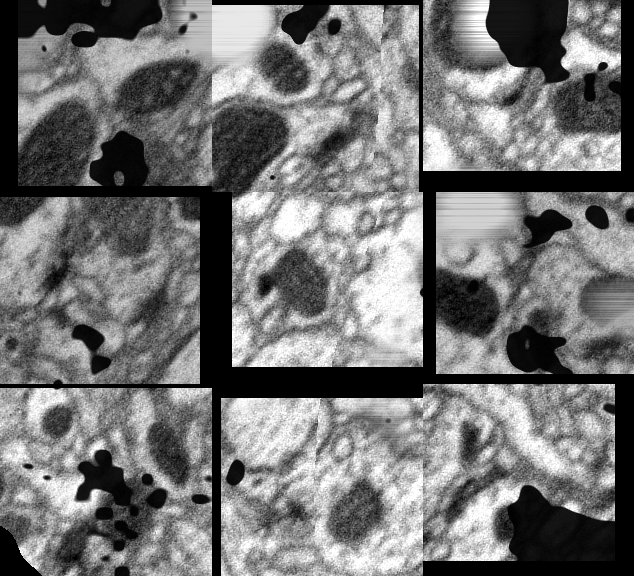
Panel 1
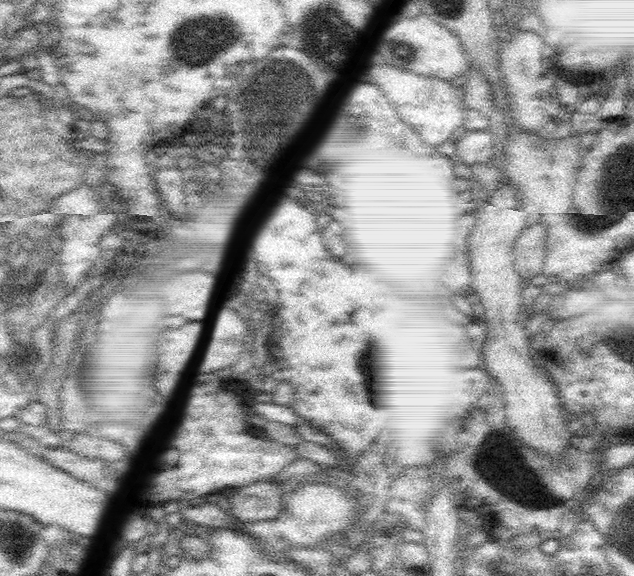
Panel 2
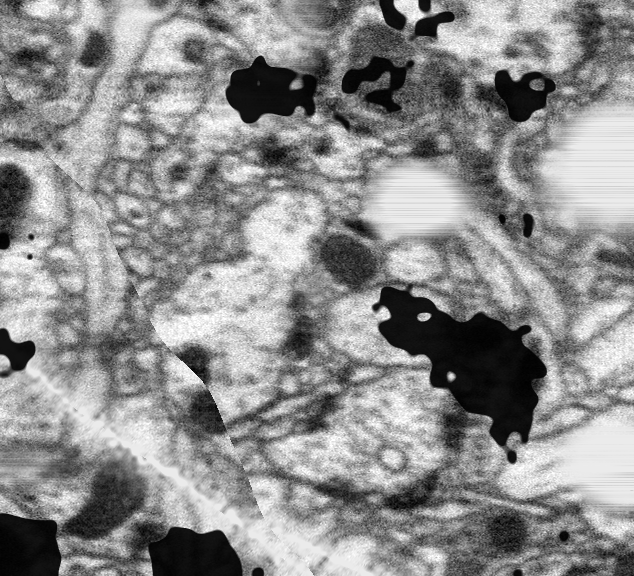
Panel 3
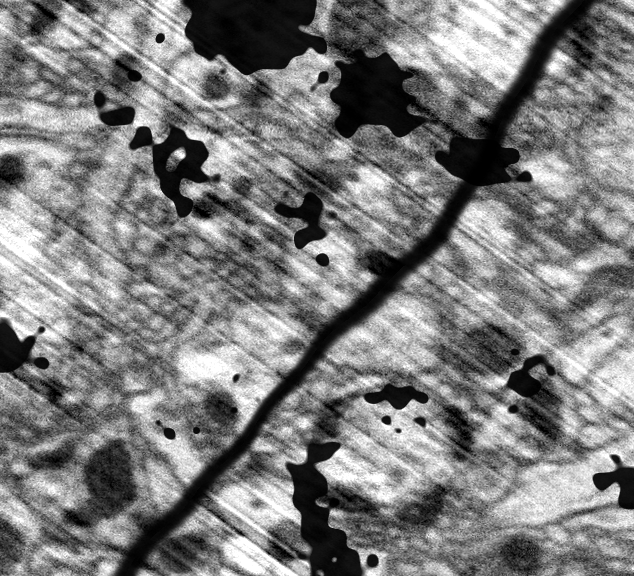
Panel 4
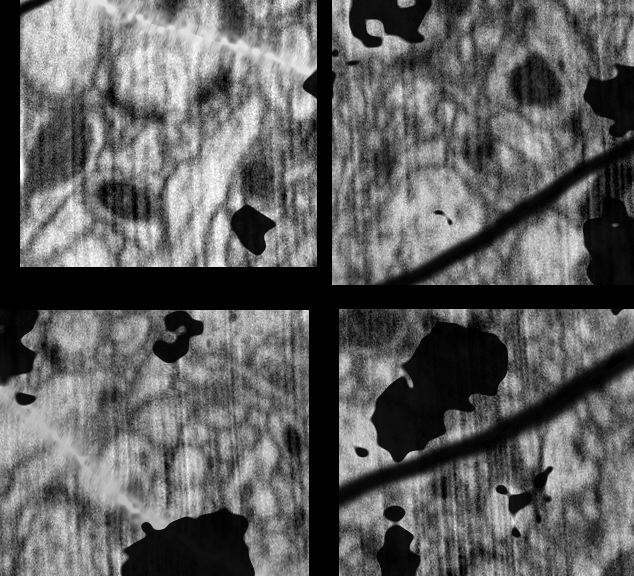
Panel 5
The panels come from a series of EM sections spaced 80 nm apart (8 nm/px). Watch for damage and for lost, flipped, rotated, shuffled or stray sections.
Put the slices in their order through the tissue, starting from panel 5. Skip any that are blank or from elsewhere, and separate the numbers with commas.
5, 4, 3, 2, 1

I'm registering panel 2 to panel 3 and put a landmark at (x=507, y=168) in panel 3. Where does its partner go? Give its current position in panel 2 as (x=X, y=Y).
(x=148, y=205)

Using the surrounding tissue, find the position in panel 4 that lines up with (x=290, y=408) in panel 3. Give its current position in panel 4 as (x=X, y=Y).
(x=294, y=419)

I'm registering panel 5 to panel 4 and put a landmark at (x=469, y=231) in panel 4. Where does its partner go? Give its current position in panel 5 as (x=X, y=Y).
(x=577, y=443)

